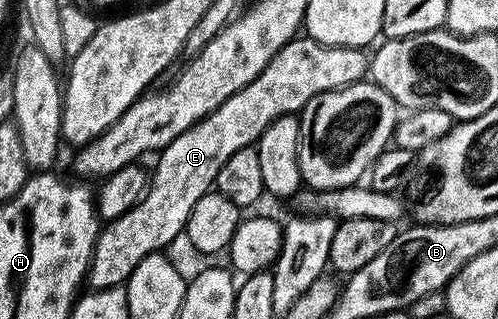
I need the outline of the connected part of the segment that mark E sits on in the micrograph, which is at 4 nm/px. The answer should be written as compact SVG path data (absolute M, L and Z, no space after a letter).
M297 36L287 42L272 57L270 64L266 64L263 72L246 84L246 88L234 92L230 100L159 151L155 159L156 171L151 171L144 197L134 204L134 208L101 229L88 266L87 285L92 290L105 290L127 283L134 268L138 268L146 256L163 251L168 248L164 246L184 234L194 204L215 187L222 164L226 164L234 152L259 142L262 132L266 132L274 120L287 114L299 115L314 96L361 81L369 70L370 58L363 49L323 46L307 36Z

